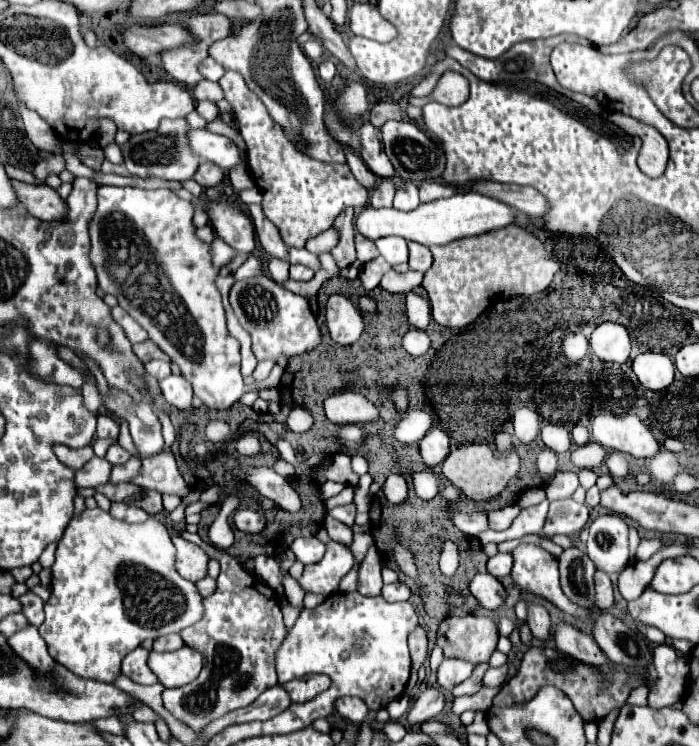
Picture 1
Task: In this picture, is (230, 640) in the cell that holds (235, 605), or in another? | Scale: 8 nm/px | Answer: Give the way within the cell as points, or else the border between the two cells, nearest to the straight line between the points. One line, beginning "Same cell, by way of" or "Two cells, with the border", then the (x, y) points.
Same cell, by way of (238, 625)

